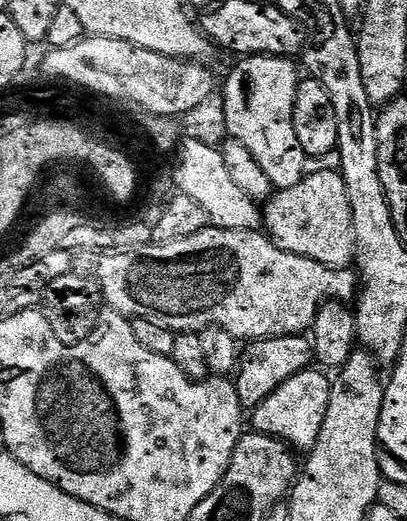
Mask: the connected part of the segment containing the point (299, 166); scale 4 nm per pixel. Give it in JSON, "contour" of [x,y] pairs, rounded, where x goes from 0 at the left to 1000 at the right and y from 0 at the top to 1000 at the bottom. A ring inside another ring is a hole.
{"contour":[[[597,109],[563,142],[545,192],[553,203],[555,255],[617,292],[634,319],[658,338],[671,363],[727,357],[752,334],[749,299],[722,251],[720,207],[737,142],[710,109]]]}

